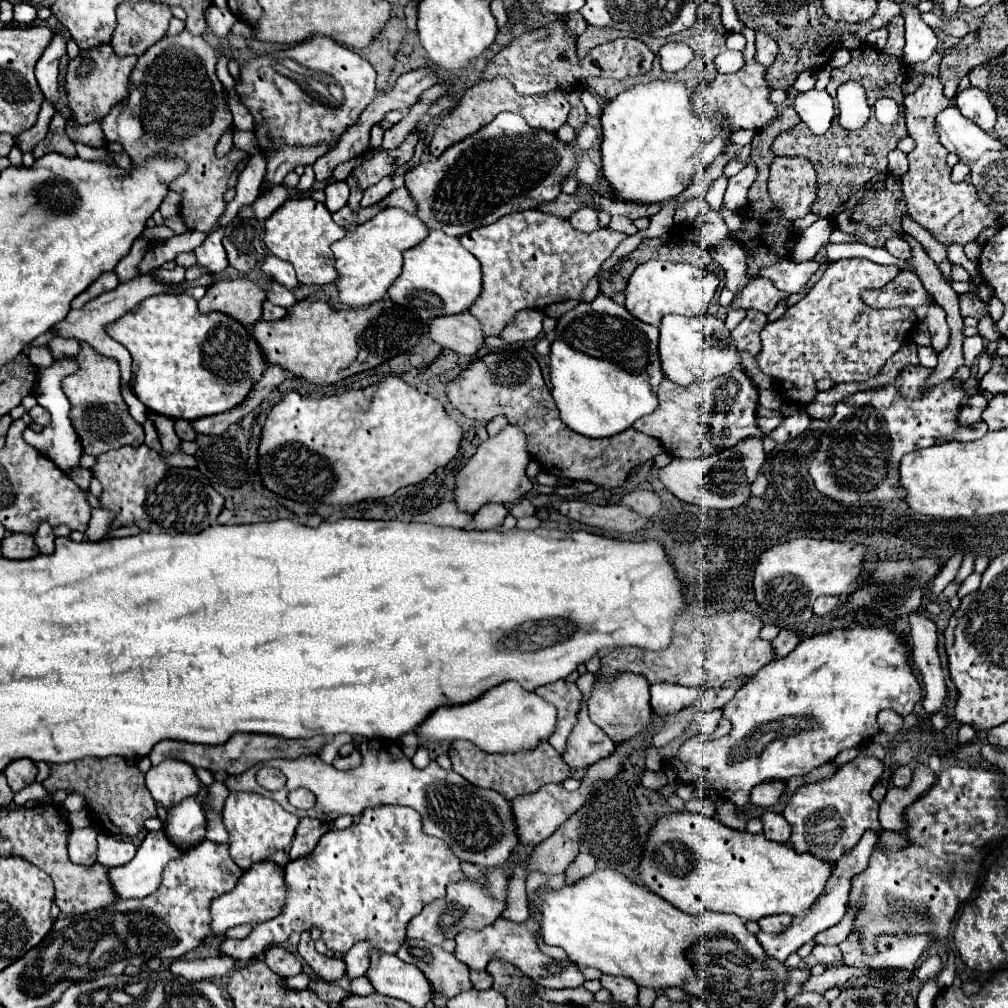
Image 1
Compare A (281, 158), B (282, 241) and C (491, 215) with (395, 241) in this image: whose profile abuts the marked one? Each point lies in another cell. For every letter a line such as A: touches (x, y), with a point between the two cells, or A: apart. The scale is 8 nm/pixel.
A: apart
B: touches (334, 255)
C: touches (422, 220)

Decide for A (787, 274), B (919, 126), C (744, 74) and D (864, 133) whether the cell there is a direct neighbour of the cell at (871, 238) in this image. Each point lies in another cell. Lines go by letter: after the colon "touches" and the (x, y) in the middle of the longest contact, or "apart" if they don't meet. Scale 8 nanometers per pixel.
A: apart
B: touches (905, 202)
C: apart
D: touches (859, 200)

